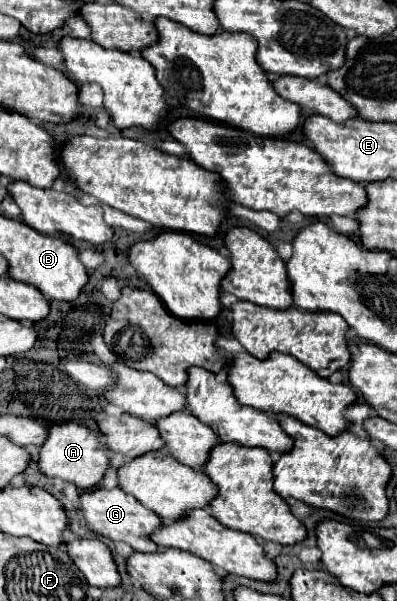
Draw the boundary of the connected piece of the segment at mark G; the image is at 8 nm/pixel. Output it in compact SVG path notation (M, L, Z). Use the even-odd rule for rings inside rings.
M101 487L101 489L95 489L95 491L83 493L81 495L81 505L83 505L81 515L85 517L87 525L95 533L99 533L103 537L109 537L113 541L125 541L135 551L143 551L143 553L157 553L157 551L161 551L161 547L151 541L151 535L157 529L163 527L163 519L155 511L143 507L133 495L129 495L129 493L121 491L121 489L111 489L109 491L109 489Z

